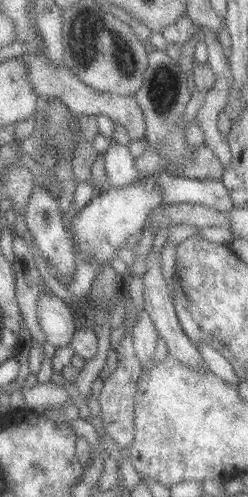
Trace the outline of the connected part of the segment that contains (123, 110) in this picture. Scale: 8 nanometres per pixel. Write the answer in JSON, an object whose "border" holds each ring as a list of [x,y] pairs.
{"border":[[[27,51],[20,57],[25,63],[26,77],[32,91],[40,97],[58,99],[67,111],[74,116],[105,115],[113,124],[121,125],[126,130],[126,135],[130,141],[144,141],[145,123],[133,97],[120,97],[115,93],[102,93],[94,90],[91,86],[84,85],[74,73],[63,65],[55,66],[50,63],[44,55]]]}

